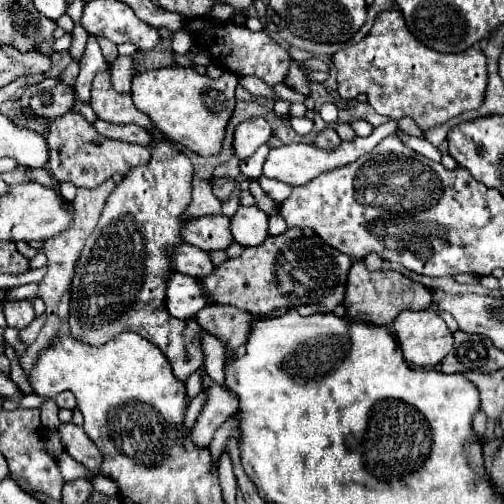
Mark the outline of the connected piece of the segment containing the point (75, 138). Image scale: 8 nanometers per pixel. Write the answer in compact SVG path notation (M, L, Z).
M67 112L49 122L47 128L47 144L49 144L49 166L53 176L59 182L73 182L75 186L93 188L109 180L115 172L125 176L131 168L143 166L149 162L149 150L139 144L129 144L121 140L111 140L101 136L93 126L77 112Z

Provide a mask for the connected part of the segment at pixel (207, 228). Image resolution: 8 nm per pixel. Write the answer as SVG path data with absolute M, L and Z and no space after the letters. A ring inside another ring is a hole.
M223 214L191 218L181 226L181 240L207 252L225 250L233 242L229 234L229 218Z

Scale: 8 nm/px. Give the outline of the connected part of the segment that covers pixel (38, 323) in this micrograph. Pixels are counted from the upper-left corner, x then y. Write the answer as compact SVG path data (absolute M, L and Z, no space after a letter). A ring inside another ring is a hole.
M39 316L39 318L35 318L25 330L21 330L21 332L19 332L21 342L23 342L23 344L31 344L31 342L35 342L35 338L37 338L37 334L39 334L43 322L45 322L45 316Z

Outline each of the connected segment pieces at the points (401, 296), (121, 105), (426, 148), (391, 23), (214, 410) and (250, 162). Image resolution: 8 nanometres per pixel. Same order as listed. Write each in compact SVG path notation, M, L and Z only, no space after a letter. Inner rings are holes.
M355 260L347 274L343 306L353 320L365 320L377 326L387 326L403 310L427 310L431 306L431 290L399 272L369 272L363 260Z
M111 70L97 72L91 82L91 106L97 118L109 122L109 116L117 116L119 124L139 124L149 130L153 136L157 134L155 124L133 106L131 92L117 92L111 82Z
M399 132L399 138L401 138L405 144L409 144L415 152L427 156L429 160L435 160L435 162L441 160L441 152L439 152L429 140L425 140L425 138L413 138L413 136L405 136L403 132Z
M385 10L369 36L333 56L341 98L365 94L375 112L399 120L409 116L421 130L429 130L449 118L481 106L487 86L485 54L473 46L461 54L441 54L421 44L405 26L399 10Z
M203 372L201 376L201 390L207 394L207 400L203 404L203 410L197 416L195 426L191 428L191 440L195 446L199 448L207 448L213 432L229 418L237 412L237 396L233 392L229 392L227 388L219 386L217 382L211 380L209 374Z
M261 146L253 156L249 156L247 160L241 160L241 172L247 178L259 178L263 172L263 162L269 154L269 146Z

